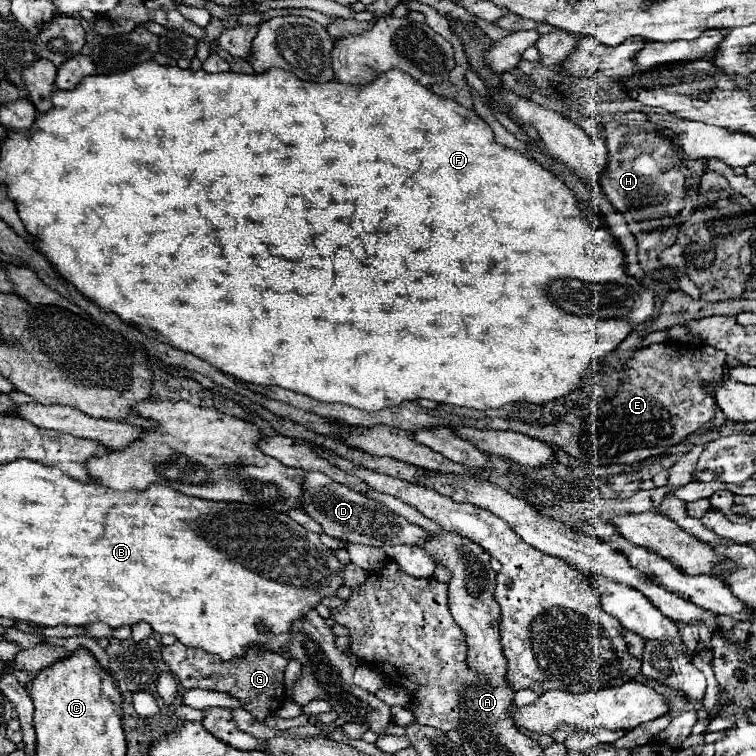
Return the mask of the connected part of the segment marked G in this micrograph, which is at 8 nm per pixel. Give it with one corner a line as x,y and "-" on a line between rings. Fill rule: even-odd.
174,642
172,646
162,646
164,662
170,672
180,680
184,688
206,688
228,692
242,702
242,708
252,712
256,720
264,720
268,714
274,714
286,702
284,690
284,668
288,658
266,658
258,650
248,650
244,658
234,658
230,662
220,660
216,654
204,654
202,648
188,648
182,642

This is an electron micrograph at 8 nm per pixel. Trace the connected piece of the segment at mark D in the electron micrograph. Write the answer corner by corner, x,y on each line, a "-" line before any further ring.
320,472
306,474
304,494
302,494
302,510
306,514
310,514
324,528
324,532
328,536
334,536
338,540
346,540
350,544
380,548
382,544
420,546
430,540
430,534
426,530
422,530
420,526
394,514
390,508
382,506
380,502
376,502
360,492
354,492
344,484
330,480
328,476
324,476

